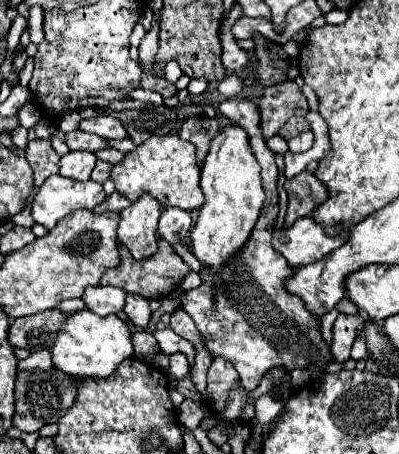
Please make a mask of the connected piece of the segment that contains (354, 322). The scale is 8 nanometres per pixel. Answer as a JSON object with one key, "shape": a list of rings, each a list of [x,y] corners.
{"shape":[[[341,313],[333,325],[333,357],[335,361],[347,361],[349,359],[349,351],[351,345],[355,341],[355,337],[367,327],[367,319],[361,313],[355,315],[345,315]]]}

